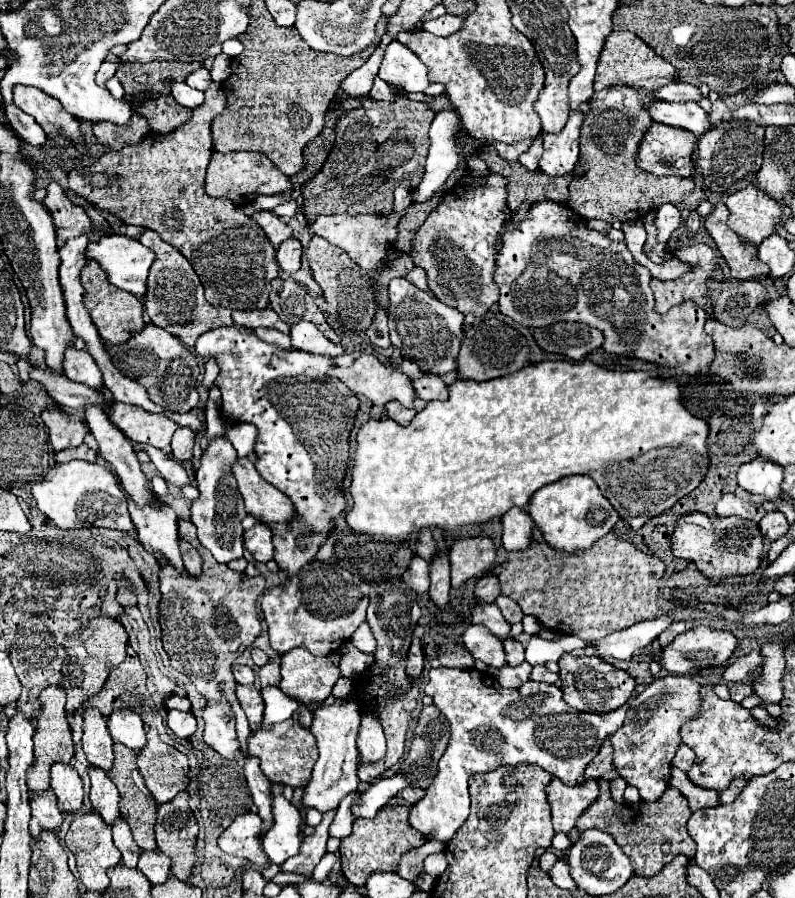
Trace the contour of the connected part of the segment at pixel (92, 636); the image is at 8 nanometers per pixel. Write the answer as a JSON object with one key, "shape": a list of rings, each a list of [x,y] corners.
{"shape":[[[98,616],[88,620],[88,626],[70,636],[66,640],[66,662],[62,664],[62,676],[64,676],[64,690],[66,690],[66,712],[74,712],[76,708],[82,706],[82,702],[94,694],[98,694],[98,690],[102,690],[110,668],[118,666],[124,658],[126,658],[126,644],[128,644],[128,634],[124,630],[124,626],[110,618],[110,616]]]}

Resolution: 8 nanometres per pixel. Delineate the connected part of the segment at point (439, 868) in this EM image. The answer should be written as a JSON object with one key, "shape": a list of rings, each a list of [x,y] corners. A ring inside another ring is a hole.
{"shape":[[[438,852],[428,856],[424,861],[424,873],[434,877],[440,876],[447,868],[448,861],[444,852]],[[434,864],[434,866],[432,866]]]}

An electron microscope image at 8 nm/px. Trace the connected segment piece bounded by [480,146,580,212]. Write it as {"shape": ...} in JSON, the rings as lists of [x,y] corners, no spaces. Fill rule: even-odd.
{"shape":[[[484,146],[480,156],[488,164],[490,174],[500,174],[508,178],[508,206],[518,210],[524,200],[530,204],[542,202],[546,198],[554,202],[568,202],[568,184],[578,176],[578,166],[566,176],[548,176],[544,172],[530,172],[520,162],[508,162],[496,154],[494,146]]]}

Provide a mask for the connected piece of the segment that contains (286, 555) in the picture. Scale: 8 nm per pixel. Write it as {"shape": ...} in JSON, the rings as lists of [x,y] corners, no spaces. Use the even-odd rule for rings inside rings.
{"shape":[[[222,326],[208,330],[198,338],[194,350],[204,362],[214,358],[220,368],[220,374],[214,380],[214,386],[218,386],[222,392],[220,412],[232,424],[246,422],[258,428],[254,444],[254,454],[258,456],[258,460],[254,462],[256,470],[266,482],[270,482],[292,500],[296,518],[286,524],[268,524],[274,534],[274,560],[278,562],[280,570],[286,570],[288,576],[292,576],[304,564],[316,558],[322,540],[334,530],[334,520],[348,506],[342,494],[342,484],[350,458],[350,432],[354,428],[360,400],[340,380],[334,380],[326,374],[334,366],[334,358],[304,354],[302,350],[278,348],[260,340],[254,330],[242,326]],[[294,428],[300,428],[300,438],[296,436]]]}

